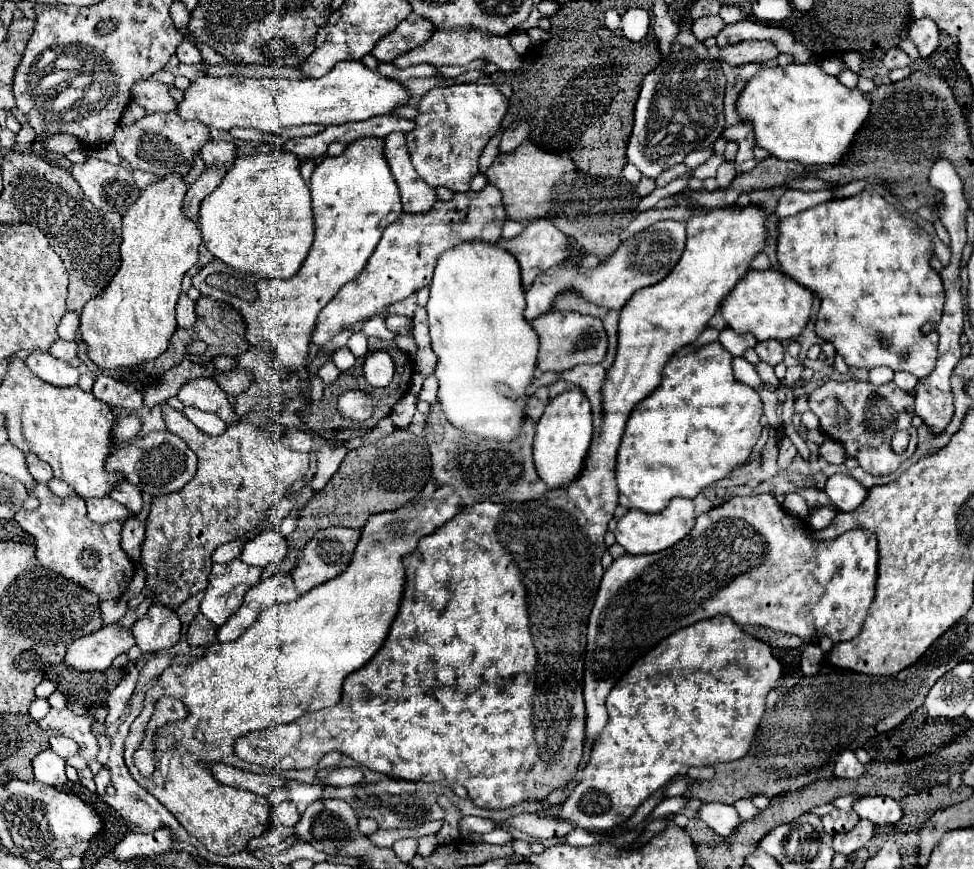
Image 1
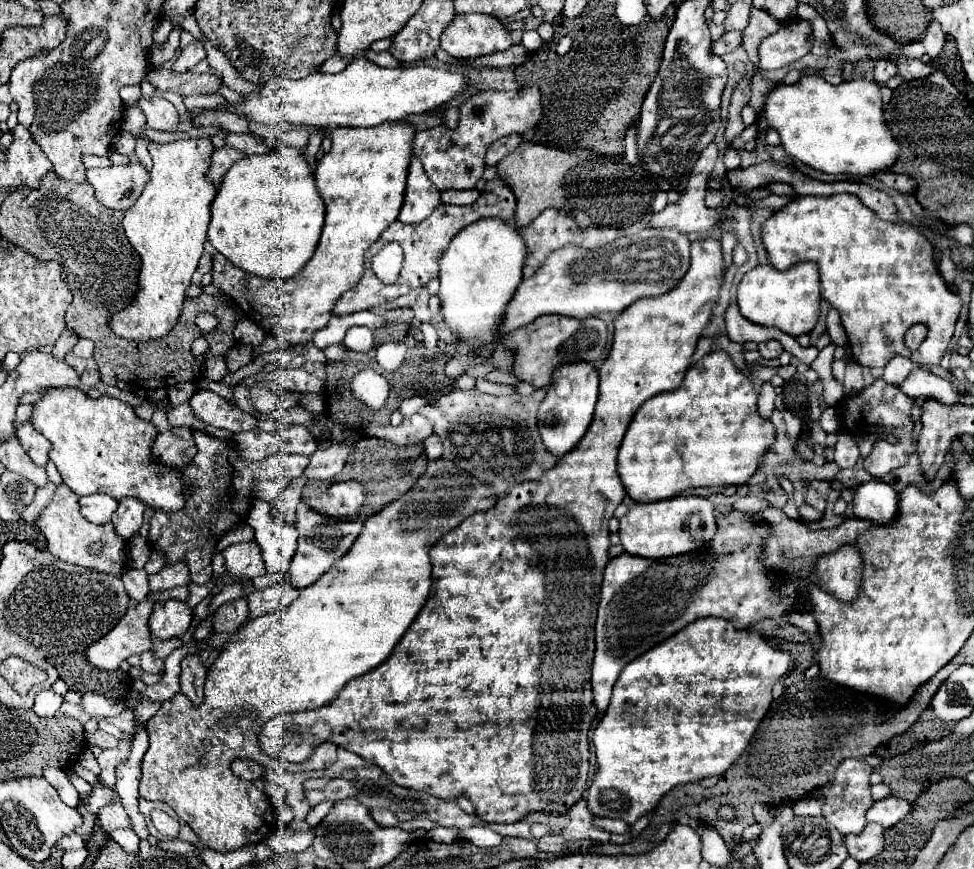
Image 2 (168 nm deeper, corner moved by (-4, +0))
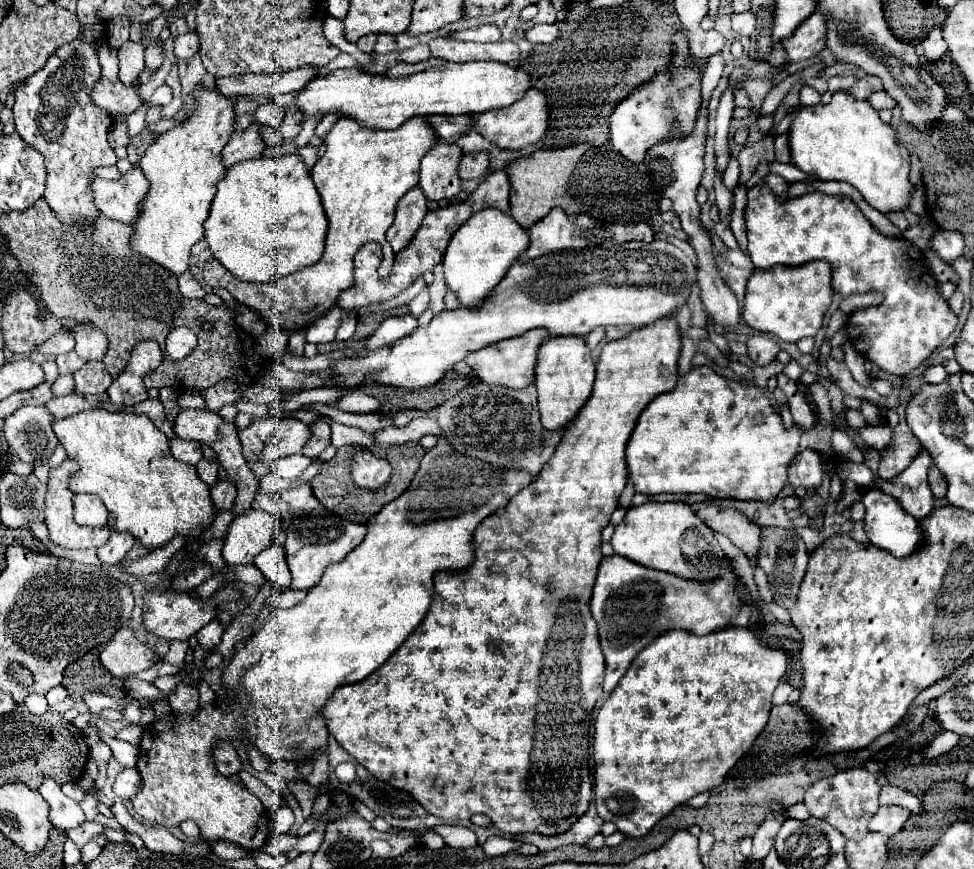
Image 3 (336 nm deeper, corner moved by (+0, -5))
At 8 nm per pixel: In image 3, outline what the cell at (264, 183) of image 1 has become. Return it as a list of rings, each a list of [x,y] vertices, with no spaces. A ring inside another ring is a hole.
[[[299,154],[239,162],[227,170],[225,178],[219,180],[215,188],[217,192],[211,202],[211,214],[203,224],[205,238],[213,256],[235,278],[245,282],[275,282],[315,264],[323,256],[329,222],[321,204],[321,196],[311,180],[311,172]]]

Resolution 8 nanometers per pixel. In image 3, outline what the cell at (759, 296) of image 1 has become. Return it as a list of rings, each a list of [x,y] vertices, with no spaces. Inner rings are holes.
[[[815,260],[803,266],[775,266],[771,270],[753,270],[747,282],[743,318],[747,326],[759,332],[773,334],[785,342],[799,342],[805,336],[815,336],[823,326],[827,308],[831,306],[831,266],[825,260]]]

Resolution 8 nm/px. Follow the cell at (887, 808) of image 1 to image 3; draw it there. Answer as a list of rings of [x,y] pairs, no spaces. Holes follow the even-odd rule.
[[[881,806],[879,812],[869,820],[869,830],[871,832],[881,832],[885,836],[893,836],[903,828],[903,824],[907,822],[909,816],[911,816],[911,812],[907,808]]]

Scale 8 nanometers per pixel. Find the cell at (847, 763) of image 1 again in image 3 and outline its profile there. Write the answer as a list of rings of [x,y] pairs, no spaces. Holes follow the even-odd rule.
[[[849,768],[845,772],[837,772],[835,776],[815,782],[805,792],[805,806],[811,816],[829,822],[845,838],[861,840],[869,832],[867,830],[869,818],[879,810],[879,802],[877,802],[879,792],[881,786],[877,784],[877,778],[871,772],[867,772],[865,768]]]

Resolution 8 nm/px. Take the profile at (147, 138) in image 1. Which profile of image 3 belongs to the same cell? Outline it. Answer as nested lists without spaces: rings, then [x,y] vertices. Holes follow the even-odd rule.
[[[103,76],[95,82],[89,98],[91,98],[91,102],[95,102],[95,106],[99,106],[111,114],[119,112],[123,116],[129,116],[143,104],[141,98],[137,96],[137,92],[131,90],[129,86],[125,86],[121,80],[109,82]]]

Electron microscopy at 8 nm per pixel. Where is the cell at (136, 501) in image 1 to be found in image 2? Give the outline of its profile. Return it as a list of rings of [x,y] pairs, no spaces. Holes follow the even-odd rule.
[[[127,497],[125,501],[119,501],[119,507],[113,513],[111,523],[115,525],[117,533],[125,541],[139,531],[143,523],[143,511],[145,511],[145,505],[141,501],[135,501],[135,497]]]

